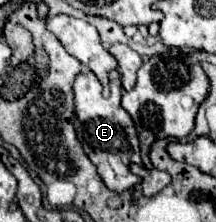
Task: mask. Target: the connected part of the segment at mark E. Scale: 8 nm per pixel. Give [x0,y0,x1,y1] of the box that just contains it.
[73,70,141,192]

